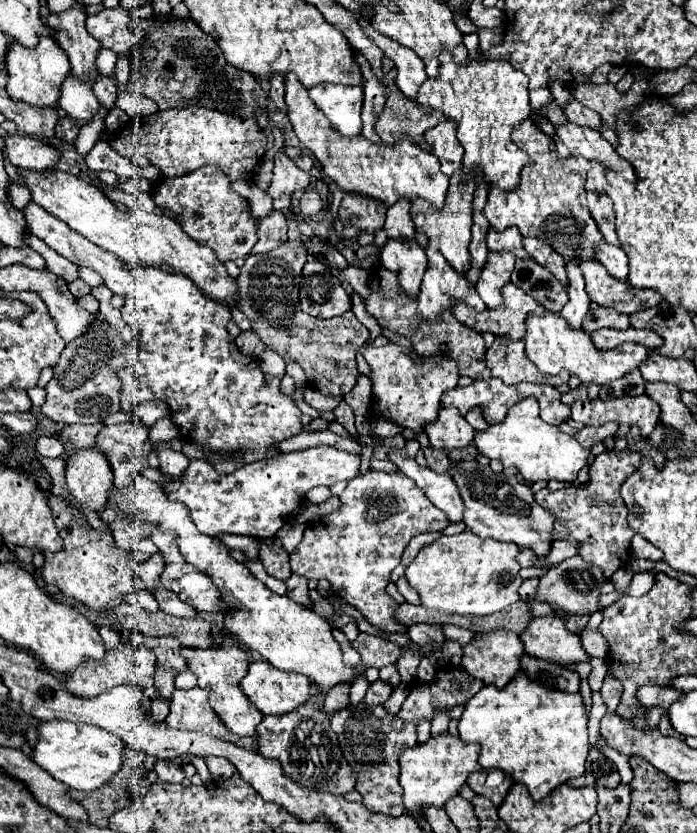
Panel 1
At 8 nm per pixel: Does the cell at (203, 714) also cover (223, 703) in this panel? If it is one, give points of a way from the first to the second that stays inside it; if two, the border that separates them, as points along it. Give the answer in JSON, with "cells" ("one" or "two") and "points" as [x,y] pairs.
{"cells":"two","points":[[198,685],[201,688],[208,689],[210,705],[215,709],[223,724],[233,734],[238,734],[242,737],[256,735]]}

